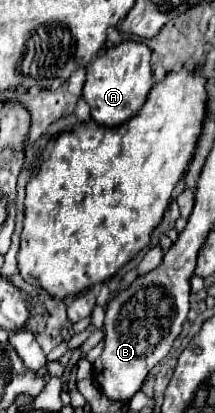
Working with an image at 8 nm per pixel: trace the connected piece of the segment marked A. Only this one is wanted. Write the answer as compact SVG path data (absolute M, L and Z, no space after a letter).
M124 41L102 51L86 67L86 85L82 99L90 105L92 119L100 125L120 125L134 117L146 101L152 89L152 65L150 49L138 41Z

